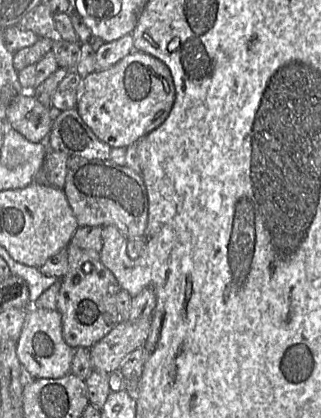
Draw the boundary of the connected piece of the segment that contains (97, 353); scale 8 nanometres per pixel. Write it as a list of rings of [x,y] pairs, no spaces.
[[[152,316],[134,321],[119,322],[106,336],[90,348],[93,369],[108,374],[118,371],[126,357],[144,346],[152,323]]]

